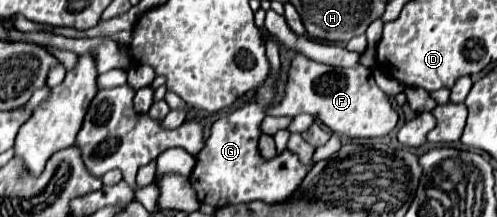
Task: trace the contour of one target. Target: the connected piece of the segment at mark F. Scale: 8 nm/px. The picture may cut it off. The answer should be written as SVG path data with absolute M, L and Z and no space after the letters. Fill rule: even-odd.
M297 54L291 70L295 72L287 82L287 92L279 104L271 106L271 116L285 116L287 98L287 112L291 112L293 116L303 112L311 114L319 122L329 126L335 134L343 134L349 138L381 138L397 126L399 116L385 92L377 86L369 68L335 68Z

